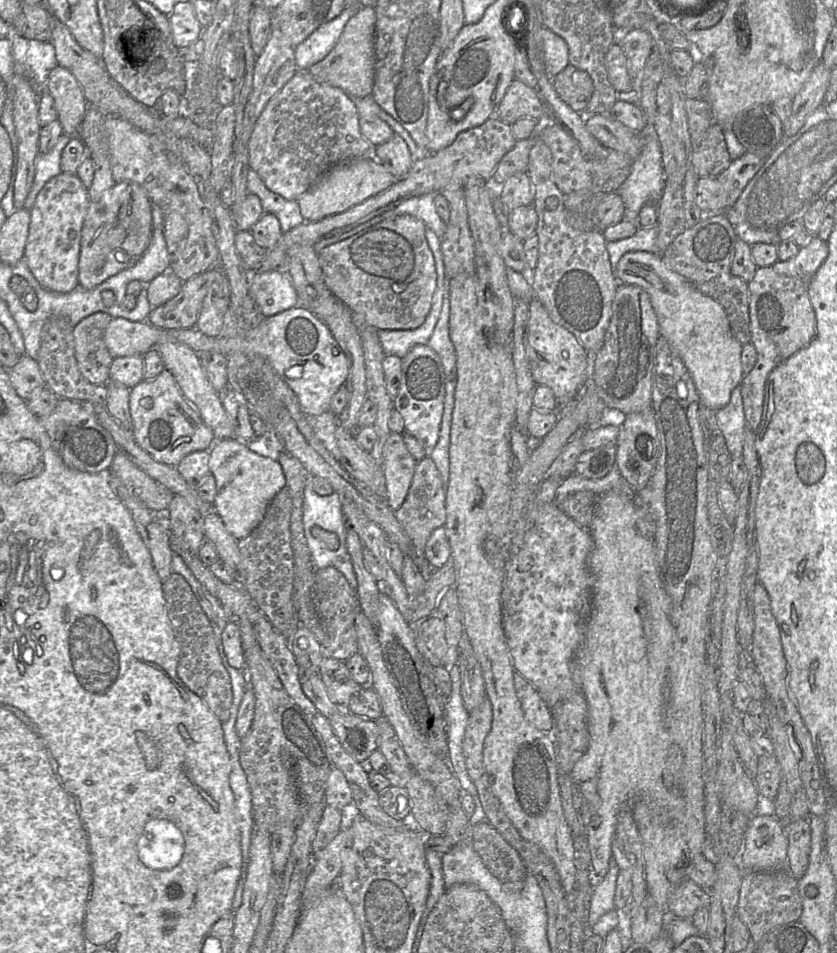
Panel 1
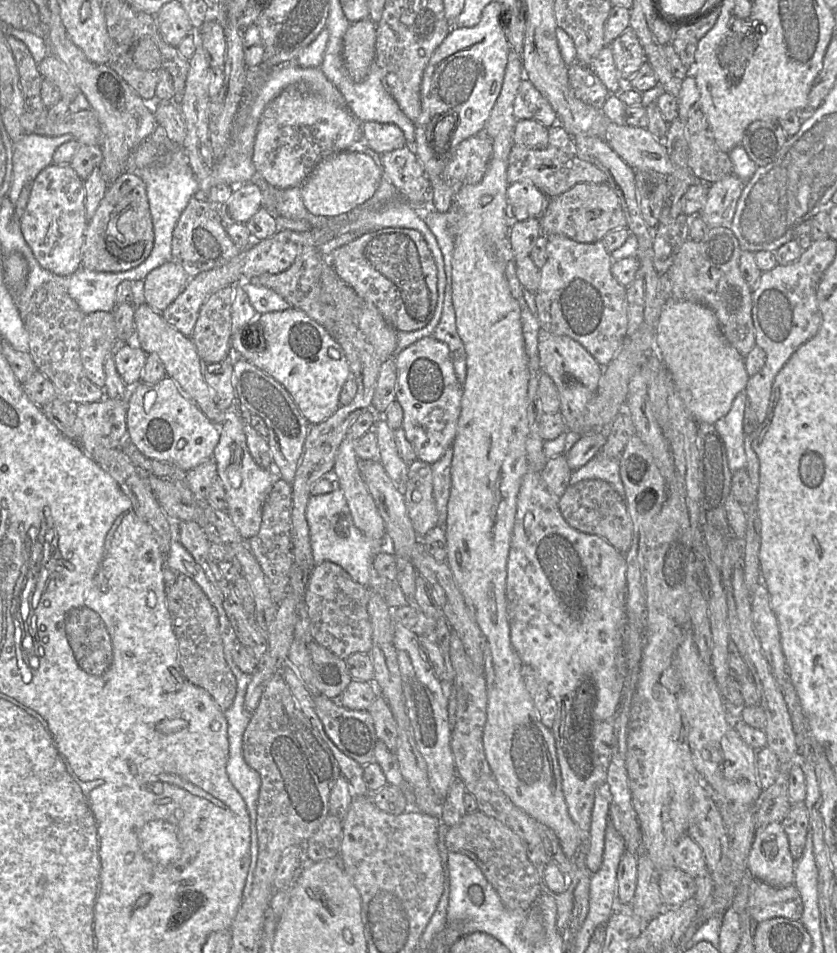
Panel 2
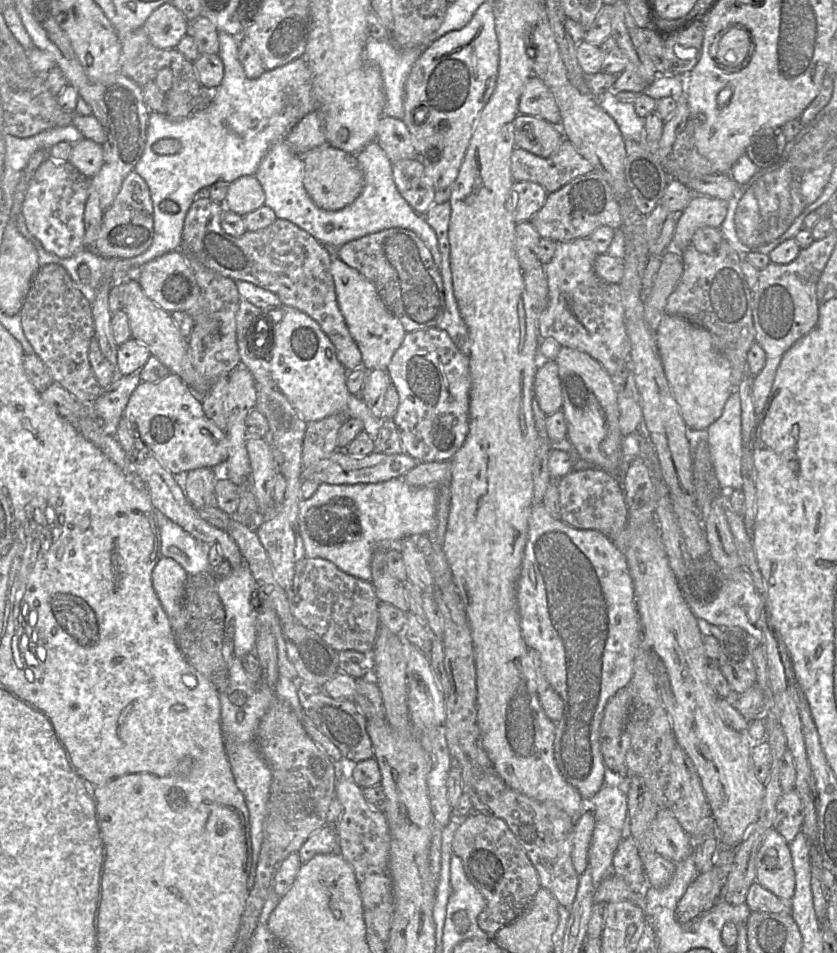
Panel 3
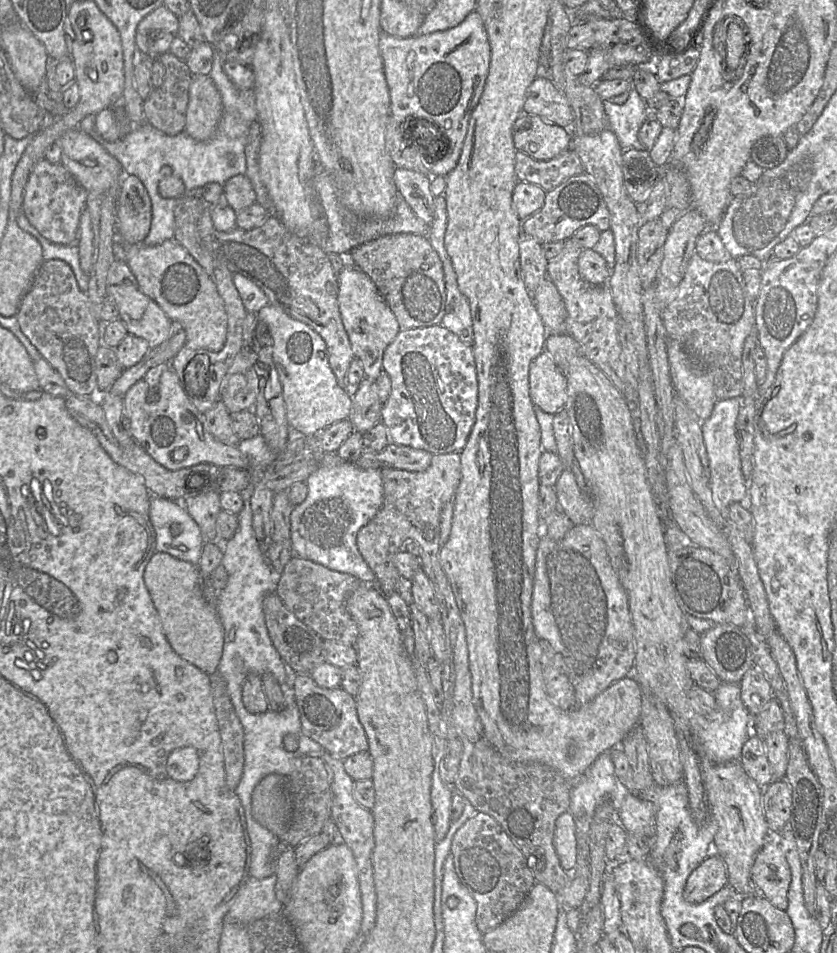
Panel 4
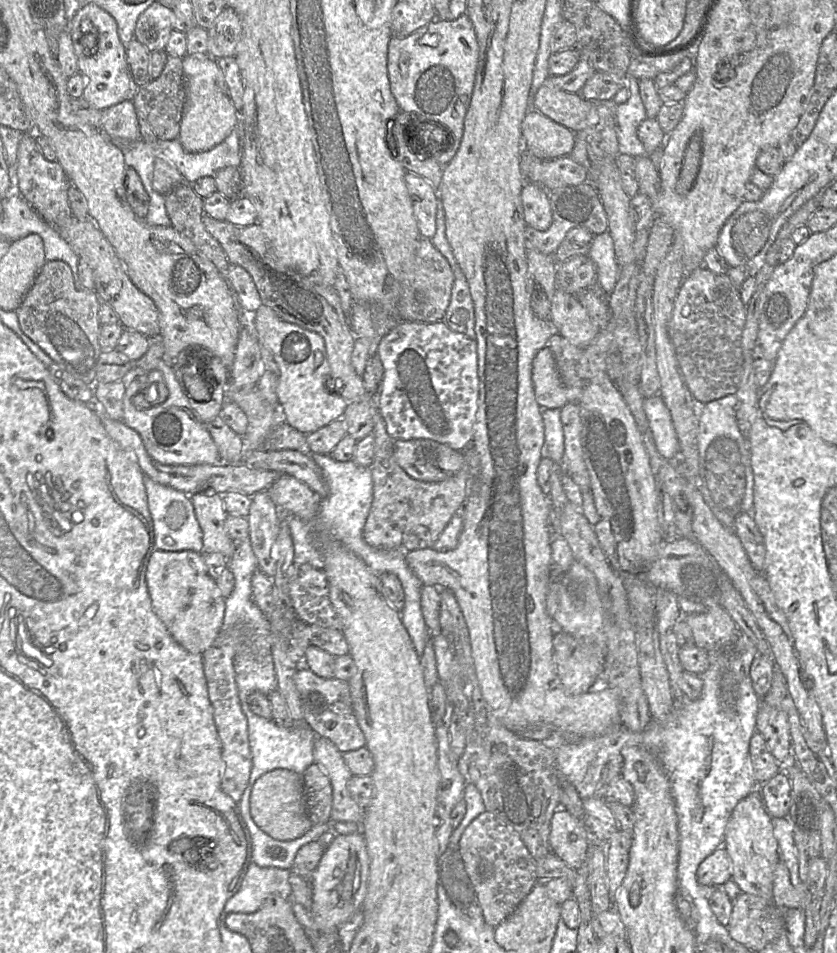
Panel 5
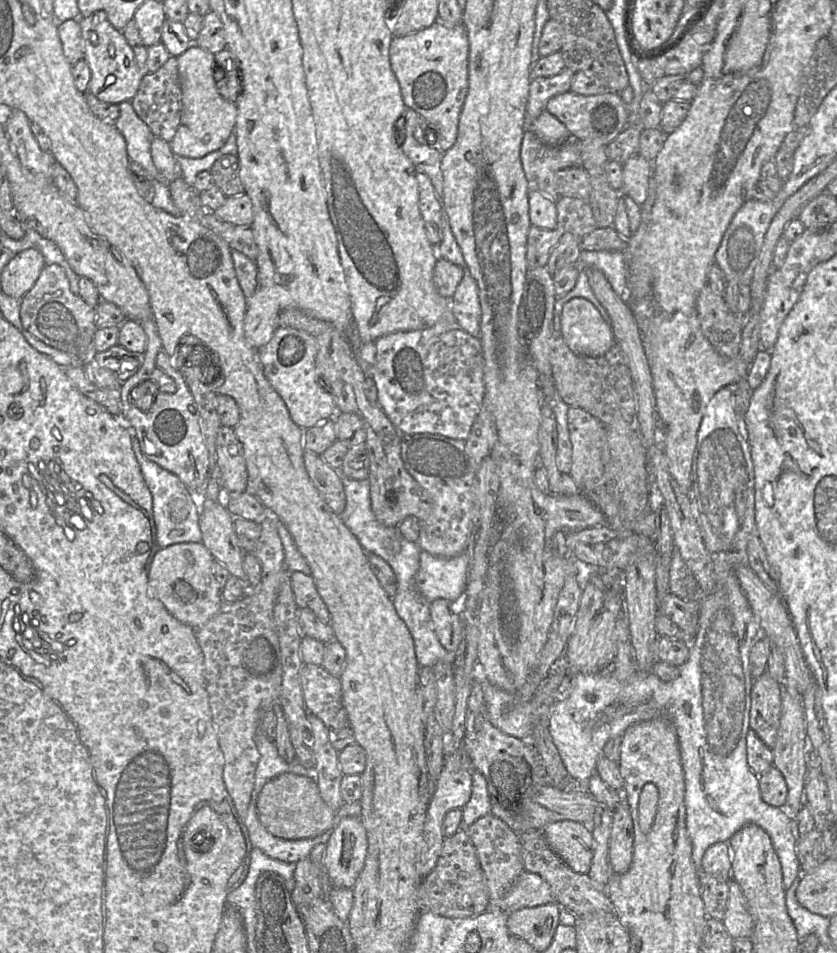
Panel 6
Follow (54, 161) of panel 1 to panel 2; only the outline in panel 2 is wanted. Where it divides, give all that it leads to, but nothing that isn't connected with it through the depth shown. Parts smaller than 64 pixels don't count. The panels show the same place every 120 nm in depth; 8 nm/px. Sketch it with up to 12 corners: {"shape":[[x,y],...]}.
{"shape":[[24,134],[12,146],[15,206],[22,188],[75,137]]}

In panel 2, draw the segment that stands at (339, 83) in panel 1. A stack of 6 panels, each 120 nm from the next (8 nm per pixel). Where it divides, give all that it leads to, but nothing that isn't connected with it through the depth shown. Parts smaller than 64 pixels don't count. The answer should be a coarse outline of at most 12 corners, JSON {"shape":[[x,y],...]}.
{"shape":[[350,23],[343,60],[350,78],[362,82],[376,55],[377,25]]}

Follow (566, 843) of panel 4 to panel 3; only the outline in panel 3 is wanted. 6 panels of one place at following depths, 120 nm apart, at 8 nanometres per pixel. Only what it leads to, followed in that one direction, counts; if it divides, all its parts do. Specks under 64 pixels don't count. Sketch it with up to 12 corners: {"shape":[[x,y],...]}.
{"shape":[[593,812],[573,822],[571,859],[577,874],[588,864]]}

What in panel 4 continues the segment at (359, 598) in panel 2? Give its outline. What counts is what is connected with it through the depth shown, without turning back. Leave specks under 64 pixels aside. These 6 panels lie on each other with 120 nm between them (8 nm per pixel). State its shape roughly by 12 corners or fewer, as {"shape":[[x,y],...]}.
{"shape":[[293,556],[276,593],[323,640],[353,646],[365,583]]}

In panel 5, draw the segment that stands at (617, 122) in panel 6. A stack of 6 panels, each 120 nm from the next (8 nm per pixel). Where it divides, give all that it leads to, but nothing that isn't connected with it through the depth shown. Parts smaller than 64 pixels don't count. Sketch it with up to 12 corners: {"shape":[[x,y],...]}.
{"shape":[[543,84],[537,111],[574,133],[599,122],[597,104]]}

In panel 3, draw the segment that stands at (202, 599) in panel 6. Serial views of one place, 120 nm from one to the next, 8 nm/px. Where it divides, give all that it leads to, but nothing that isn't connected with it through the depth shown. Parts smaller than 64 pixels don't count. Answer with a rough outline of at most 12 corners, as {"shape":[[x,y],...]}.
{"shape":[[162,556],[152,584],[174,635],[182,611],[187,572]]}

